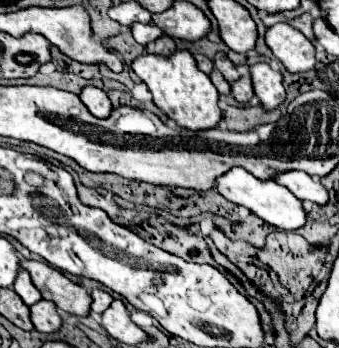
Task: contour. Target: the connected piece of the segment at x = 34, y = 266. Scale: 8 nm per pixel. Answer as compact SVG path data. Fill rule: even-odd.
M22 260L20 266L28 270L34 286L42 292L44 300L54 302L60 310L76 316L88 316L92 298L84 286L68 280L60 270L34 260Z

